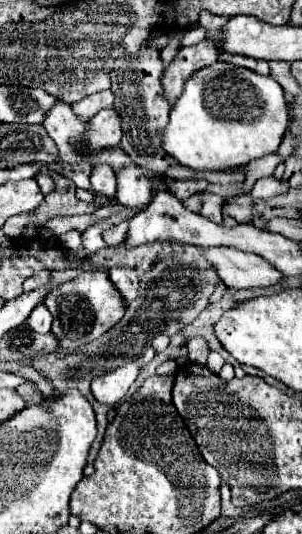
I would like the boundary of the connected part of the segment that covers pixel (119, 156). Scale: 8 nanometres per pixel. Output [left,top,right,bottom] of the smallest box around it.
[91,148,131,166]

